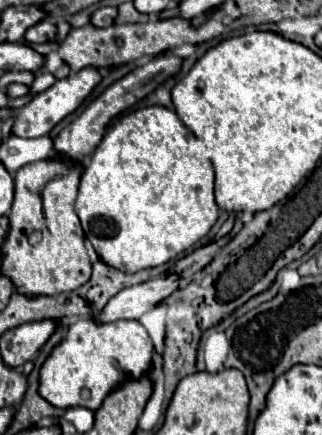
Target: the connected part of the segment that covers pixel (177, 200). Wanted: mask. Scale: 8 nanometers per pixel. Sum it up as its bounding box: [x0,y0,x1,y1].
[74,106,218,274]

